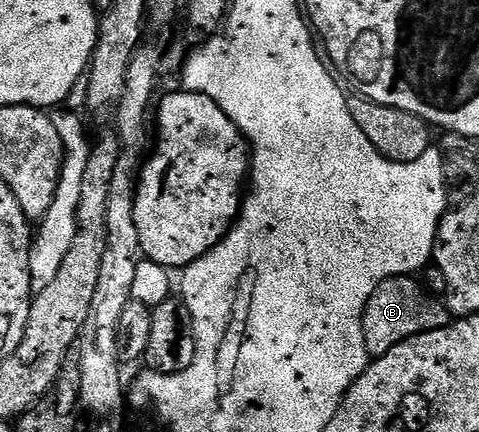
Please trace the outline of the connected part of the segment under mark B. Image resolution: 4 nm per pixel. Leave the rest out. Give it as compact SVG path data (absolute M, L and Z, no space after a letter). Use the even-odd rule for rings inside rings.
M411 276L390 278L382 282L369 296L369 304L363 313L363 331L365 348L372 359L385 356L389 348L401 344L418 334L440 330L453 321L453 315L447 309L446 301L436 296L422 281Z

